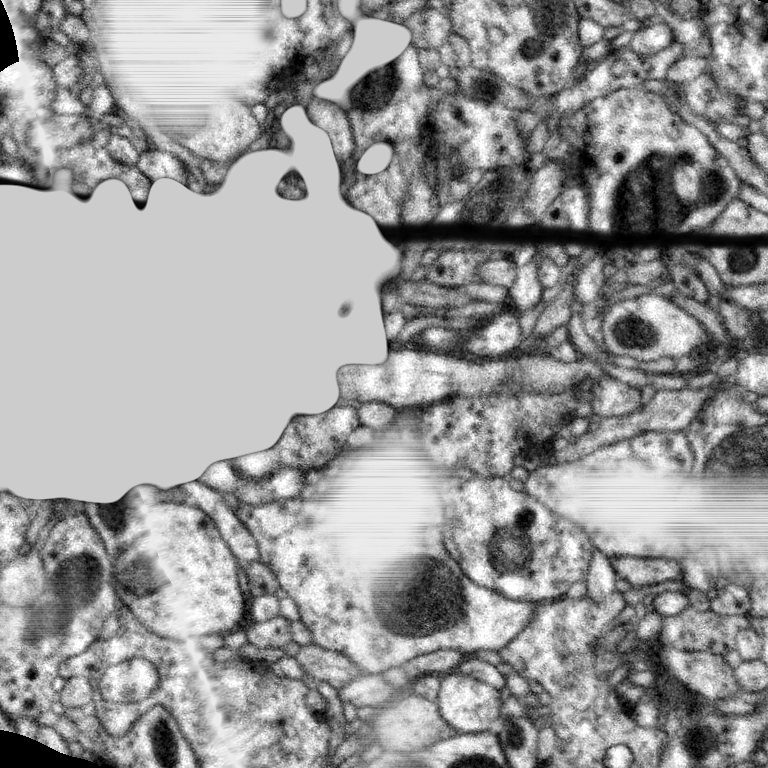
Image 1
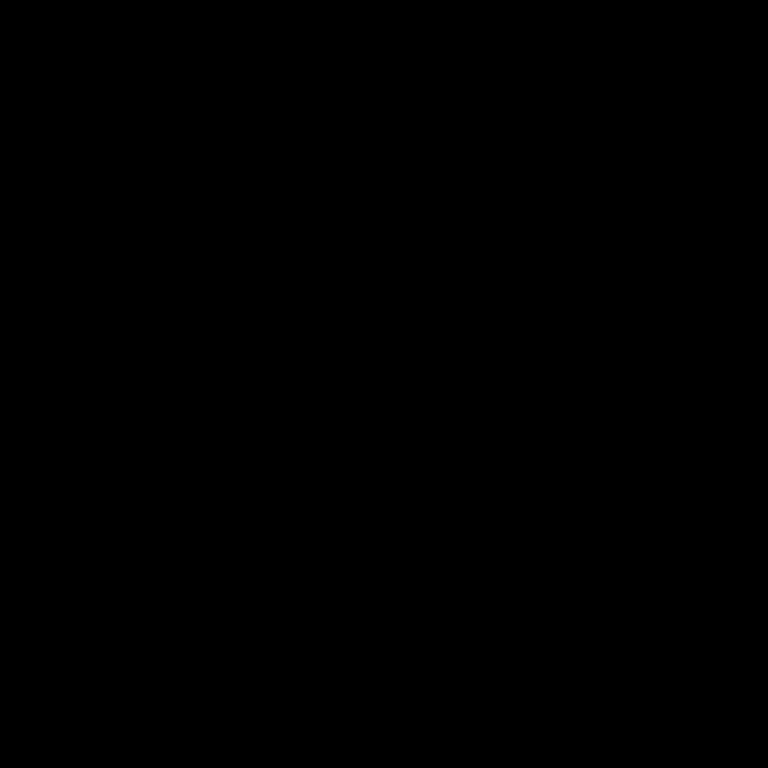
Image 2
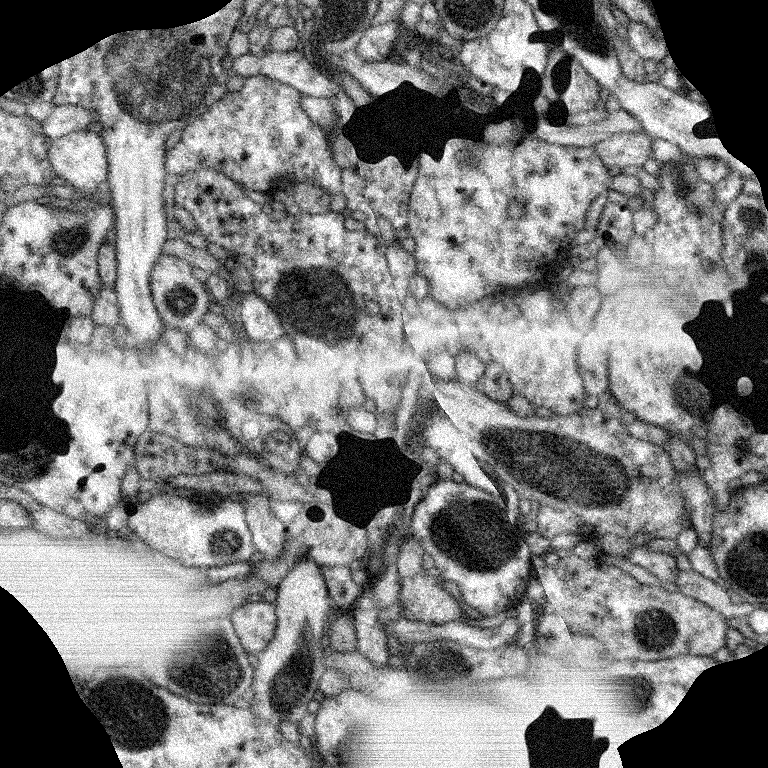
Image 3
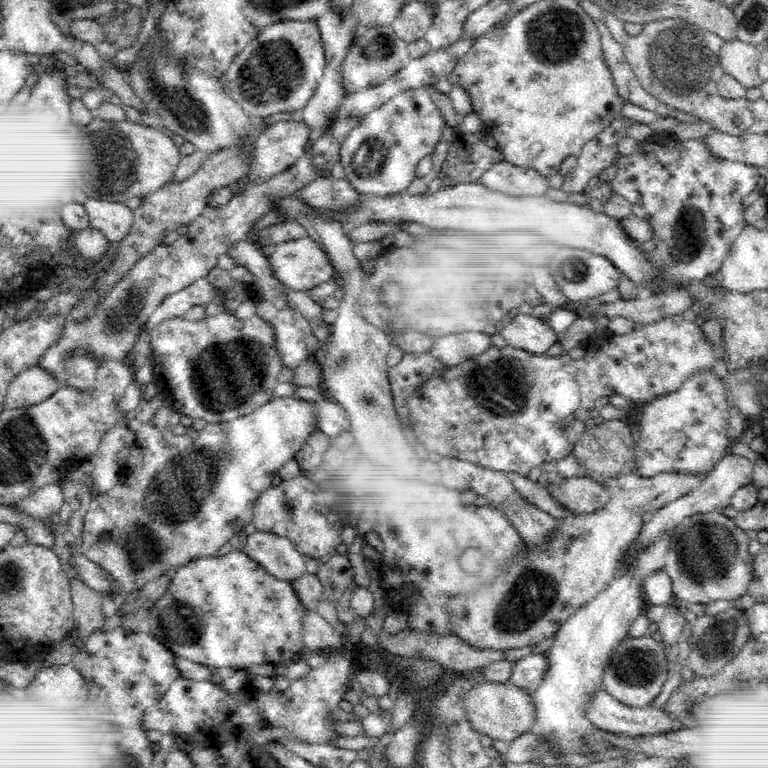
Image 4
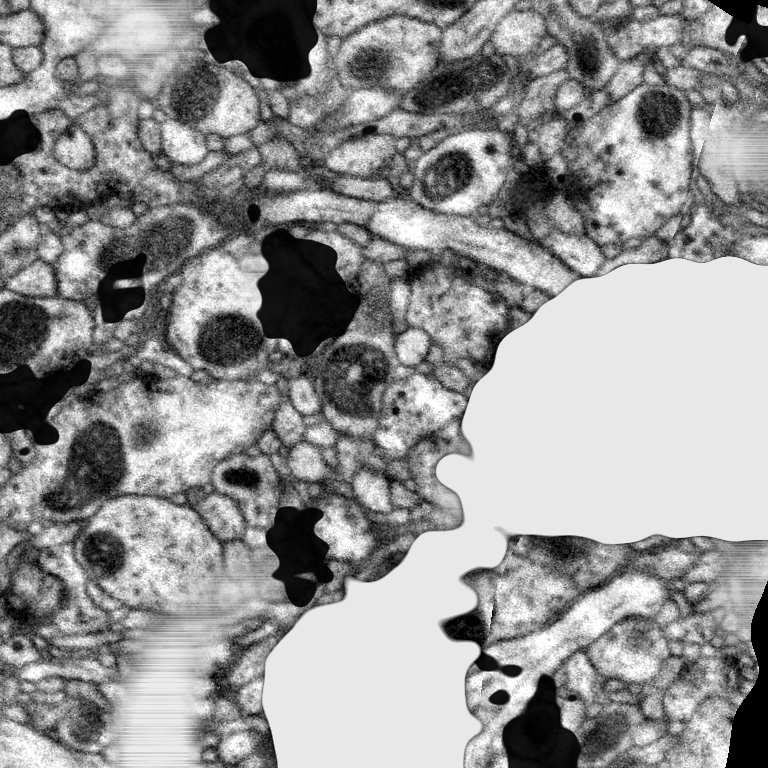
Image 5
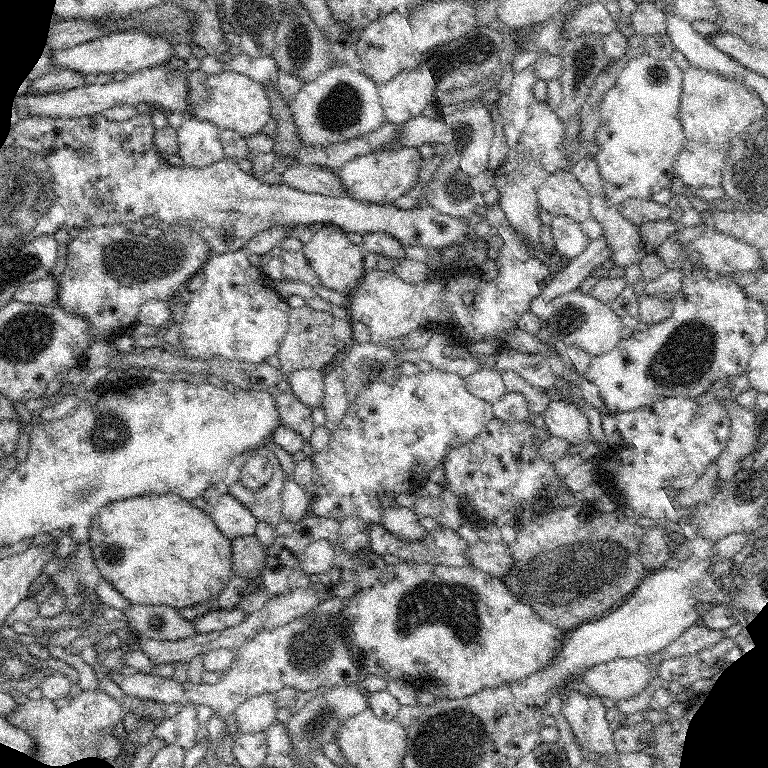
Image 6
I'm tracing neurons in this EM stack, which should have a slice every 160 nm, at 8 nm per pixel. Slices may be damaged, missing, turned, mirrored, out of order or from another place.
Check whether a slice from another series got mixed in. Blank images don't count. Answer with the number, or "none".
none

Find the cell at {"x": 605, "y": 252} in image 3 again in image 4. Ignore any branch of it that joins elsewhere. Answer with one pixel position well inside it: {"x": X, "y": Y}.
{"x": 316, "y": 633}

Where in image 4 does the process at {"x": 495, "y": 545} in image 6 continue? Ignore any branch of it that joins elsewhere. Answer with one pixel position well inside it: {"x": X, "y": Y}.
{"x": 580, "y": 494}

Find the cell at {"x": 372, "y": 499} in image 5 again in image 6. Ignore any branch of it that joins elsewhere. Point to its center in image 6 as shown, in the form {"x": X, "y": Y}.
{"x": 402, "y": 522}

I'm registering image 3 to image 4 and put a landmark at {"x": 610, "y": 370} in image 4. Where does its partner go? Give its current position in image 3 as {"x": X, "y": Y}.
{"x": 246, "y": 221}

